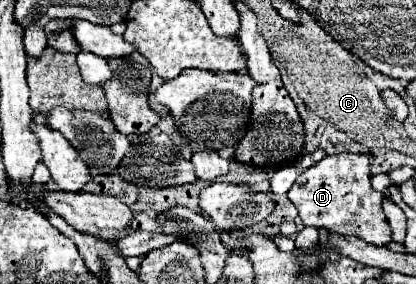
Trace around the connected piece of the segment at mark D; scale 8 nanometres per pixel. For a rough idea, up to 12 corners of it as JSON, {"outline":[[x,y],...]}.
{"outline":[[363,154],[325,156],[289,198],[305,227],[393,240]]}

